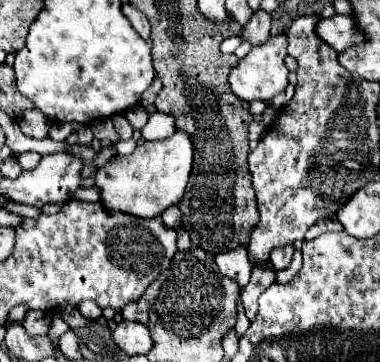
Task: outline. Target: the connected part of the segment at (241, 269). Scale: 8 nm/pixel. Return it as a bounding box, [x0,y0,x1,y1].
[215,245,253,289]

